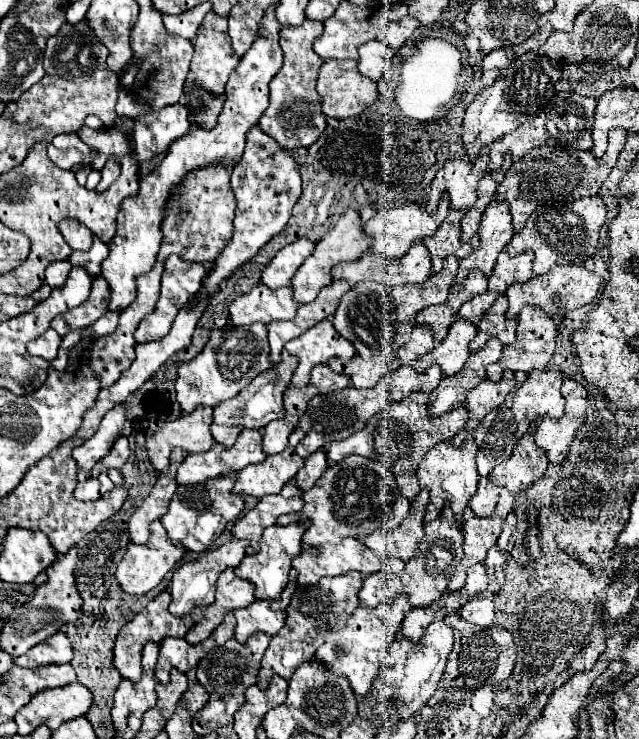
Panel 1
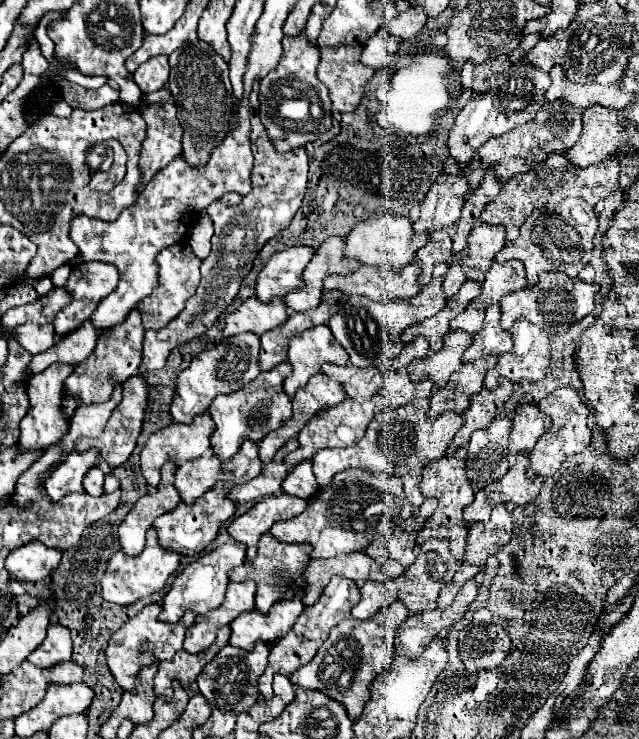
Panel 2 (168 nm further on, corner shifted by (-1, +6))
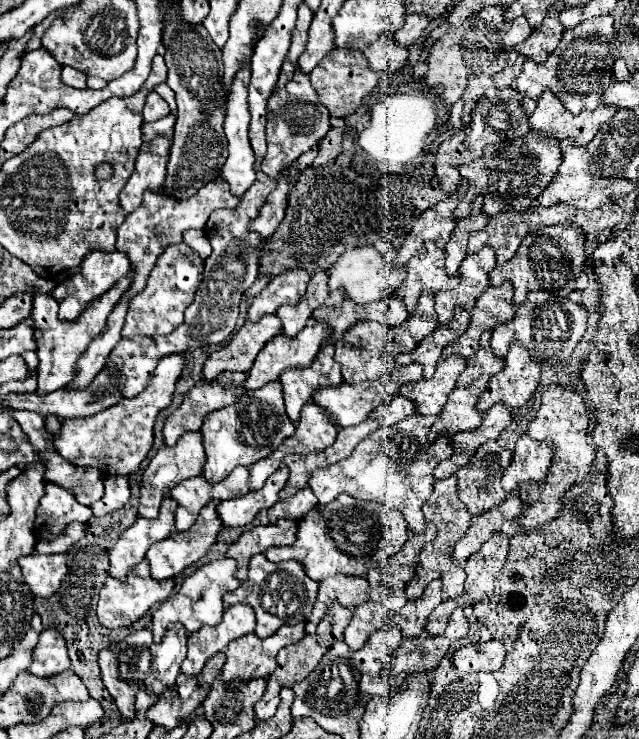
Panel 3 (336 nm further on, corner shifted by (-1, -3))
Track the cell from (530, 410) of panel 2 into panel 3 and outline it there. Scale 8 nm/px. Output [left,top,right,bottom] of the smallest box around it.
[502,434,550,494]

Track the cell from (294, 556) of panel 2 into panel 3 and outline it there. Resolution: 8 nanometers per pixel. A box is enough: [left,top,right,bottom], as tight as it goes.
[224,554,318,638]

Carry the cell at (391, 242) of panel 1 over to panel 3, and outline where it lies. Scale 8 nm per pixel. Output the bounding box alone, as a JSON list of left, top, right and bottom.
[328,246,406,306]

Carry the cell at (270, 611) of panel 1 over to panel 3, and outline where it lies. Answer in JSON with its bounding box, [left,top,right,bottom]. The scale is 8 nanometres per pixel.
[220,624,304,682]

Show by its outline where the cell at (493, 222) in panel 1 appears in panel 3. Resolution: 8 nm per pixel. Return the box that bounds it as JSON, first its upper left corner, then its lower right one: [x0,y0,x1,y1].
[434,246,496,326]

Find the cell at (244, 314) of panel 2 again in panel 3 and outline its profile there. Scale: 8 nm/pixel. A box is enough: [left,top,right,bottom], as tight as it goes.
[202,314,280,382]

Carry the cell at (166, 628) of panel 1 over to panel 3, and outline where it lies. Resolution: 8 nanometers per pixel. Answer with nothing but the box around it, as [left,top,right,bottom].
[98,624,188,720]

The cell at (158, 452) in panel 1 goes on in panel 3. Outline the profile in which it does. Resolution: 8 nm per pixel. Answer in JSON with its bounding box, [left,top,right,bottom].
[138,432,206,518]

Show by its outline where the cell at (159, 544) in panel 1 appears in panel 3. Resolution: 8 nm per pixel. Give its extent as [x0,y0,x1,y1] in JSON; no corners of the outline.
[96,562,174,628]

